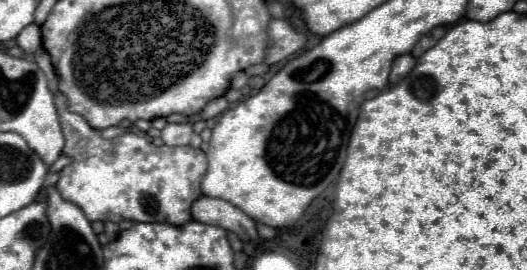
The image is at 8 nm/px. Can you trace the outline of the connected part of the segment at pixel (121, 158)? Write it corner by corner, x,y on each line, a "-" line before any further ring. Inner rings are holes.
61,91
55,93
55,107
61,121
61,131
65,137
63,155
71,157
71,163
59,171
57,191
63,199
77,205
89,221
113,221
119,223
121,219
131,221
167,221
173,225
181,225
191,221
191,201
201,195
199,183
207,171
207,159
201,149
193,147
157,147
145,135
139,133
125,133
113,139
103,139
97,129
93,129
79,113
69,111
67,99

